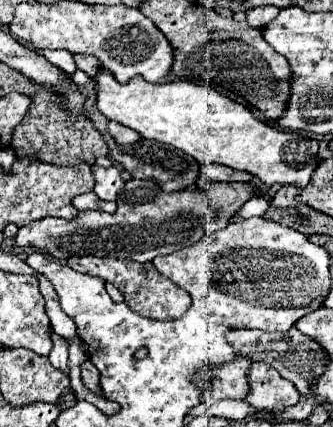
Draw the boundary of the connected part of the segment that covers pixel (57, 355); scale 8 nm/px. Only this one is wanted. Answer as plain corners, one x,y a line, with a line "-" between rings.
50,331
50,337
52,337
52,341
54,341
54,349
50,351
48,359
50,359
50,363
52,363
56,369
60,369
64,375
68,375
68,373
70,373
70,365
68,365
68,345
66,345
66,341
64,341
60,335
56,335
54,331

